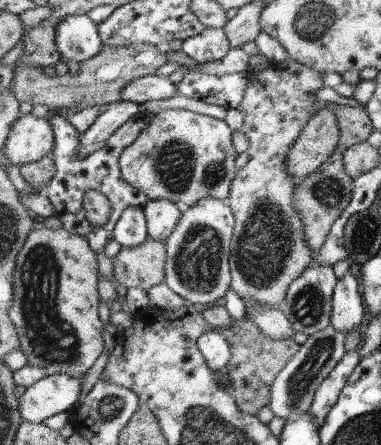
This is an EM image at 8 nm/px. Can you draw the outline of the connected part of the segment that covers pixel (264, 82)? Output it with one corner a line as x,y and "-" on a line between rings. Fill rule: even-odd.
289,57
285,60
285,62
282,63
270,61
269,66
261,72
249,72
246,74
248,76
249,86
246,88
246,93
244,94
242,103
238,108
242,111
242,115
244,115
243,129
245,136
249,141
249,148
247,149
247,153
250,156
250,160
248,160
248,164
246,164
244,168
240,168
237,175
234,176
232,186
229,188
229,196
227,198
230,211
236,218
236,228
234,228
235,232
232,247
233,253
229,259
229,268
232,269
233,274
232,290
238,294
242,301
245,301
250,307
255,307
256,309
259,307
278,309
282,308
293,281
295,279
299,279
301,273
305,271
307,267
309,267
315,258
311,252
311,249
308,249
305,246
304,228
301,222
301,217
297,214
297,209
293,206
293,195
297,190
297,182
296,179
289,176
289,173
285,172
285,159
286,156
289,155
289,149
297,141
298,136
301,135
301,132
305,129
306,124
309,123
314,114
316,114
313,112
313,105
318,100
314,98
312,92
314,92
314,90
318,90
320,87
323,87
322,77
324,75
320,75
318,72
315,72
309,67
300,66
300,63
296,63

